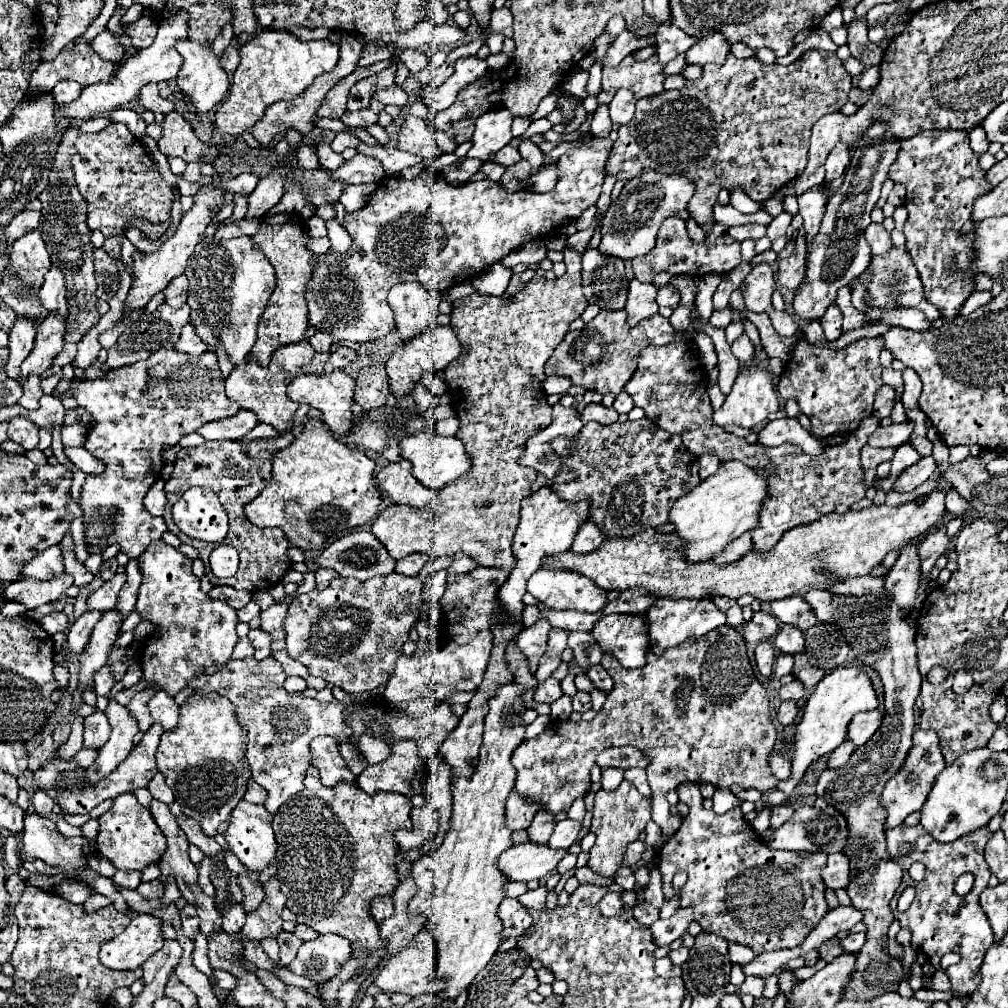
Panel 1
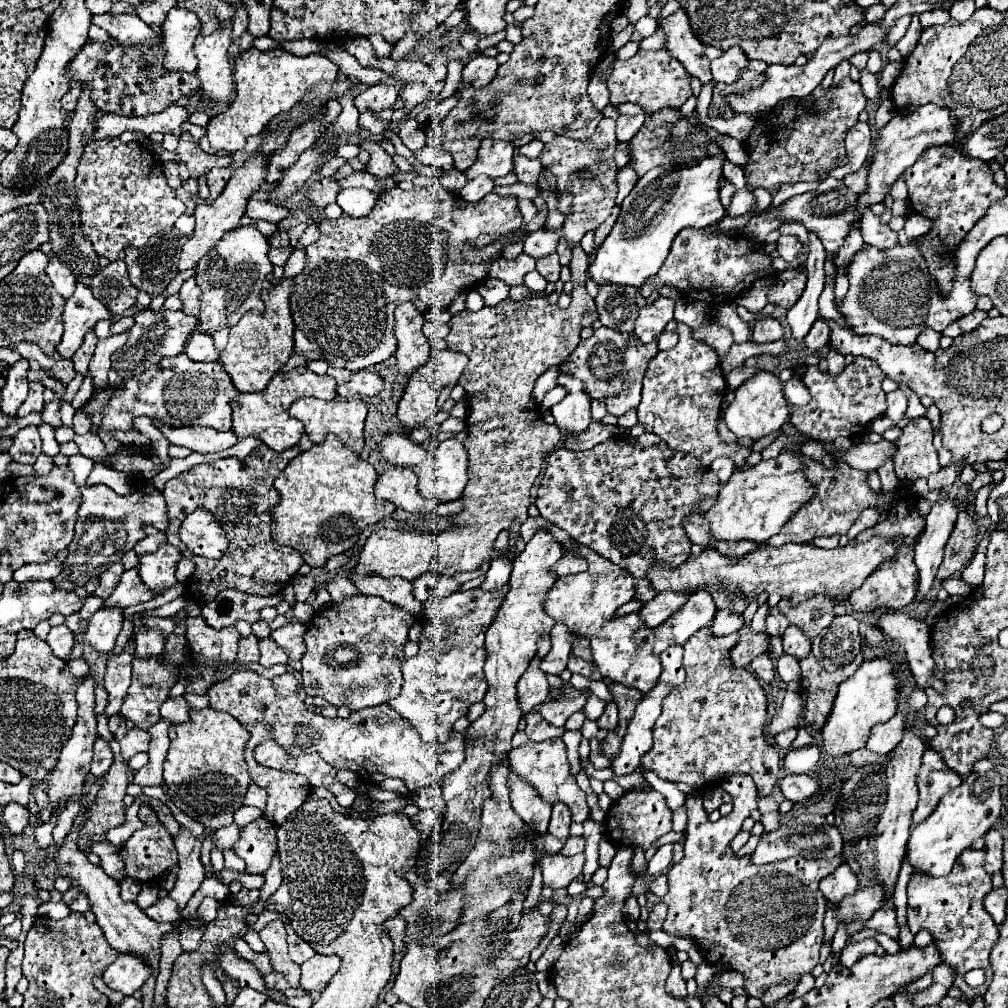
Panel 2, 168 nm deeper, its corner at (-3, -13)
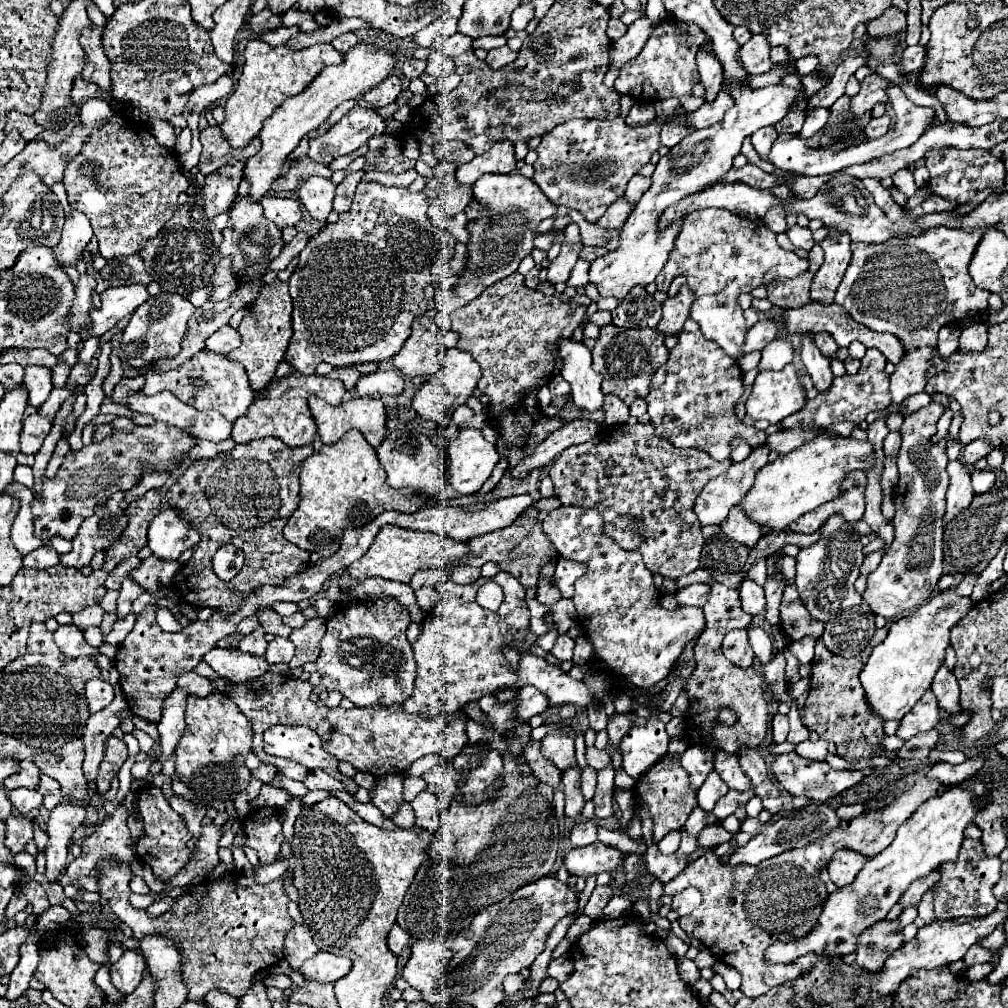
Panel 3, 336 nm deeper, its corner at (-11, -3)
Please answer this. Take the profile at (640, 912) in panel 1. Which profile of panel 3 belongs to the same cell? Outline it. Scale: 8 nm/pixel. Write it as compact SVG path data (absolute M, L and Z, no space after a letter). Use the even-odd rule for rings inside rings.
M684 889L682 893L678 893L678 895L672 897L672 911L676 911L680 917L688 915L688 913L692 913L700 905L700 901L702 901L700 891L696 891L696 889Z

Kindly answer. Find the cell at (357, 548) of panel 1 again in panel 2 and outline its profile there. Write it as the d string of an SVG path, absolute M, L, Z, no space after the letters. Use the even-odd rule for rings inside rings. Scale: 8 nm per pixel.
M352 569L348 571L348 577L354 581L354 585L364 595L378 595L384 601L390 601L390 603L400 606L413 616L418 616L423 611L423 604L413 595L412 582L406 579L401 577L393 577L388 580L384 577L356 577L356 573L352 573Z

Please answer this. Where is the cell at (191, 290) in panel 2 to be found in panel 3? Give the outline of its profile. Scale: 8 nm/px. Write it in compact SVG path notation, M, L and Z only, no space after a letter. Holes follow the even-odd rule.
M220 259L220 263L214 265L214 273L208 285L214 289L210 301L224 301L234 293L234 289L238 287L238 281L230 271L230 259Z

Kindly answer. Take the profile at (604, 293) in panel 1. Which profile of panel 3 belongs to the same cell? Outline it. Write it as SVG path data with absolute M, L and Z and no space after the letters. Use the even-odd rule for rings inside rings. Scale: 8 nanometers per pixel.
M634 287L632 295L628 295L624 303L618 303L618 307L612 311L612 323L616 327L654 329L660 321L660 313L660 303L656 303L650 293L646 293L644 287Z

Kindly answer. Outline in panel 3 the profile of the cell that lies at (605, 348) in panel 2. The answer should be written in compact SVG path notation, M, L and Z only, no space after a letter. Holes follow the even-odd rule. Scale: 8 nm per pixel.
M608 323L600 329L592 357L592 369L604 377L602 391L606 395L618 395L626 405L630 405L632 401L648 395L650 379L654 371L668 359L668 349L664 345L664 333L656 329L620 329Z

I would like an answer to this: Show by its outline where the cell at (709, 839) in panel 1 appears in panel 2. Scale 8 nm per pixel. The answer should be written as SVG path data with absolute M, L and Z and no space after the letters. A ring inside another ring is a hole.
M722 775L718 781L726 793L732 795L734 811L716 823L710 823L708 813L702 807L700 797L688 797L688 827L684 843L684 859L668 871L668 893L662 901L668 905L668 917L664 931L672 937L688 937L698 945L704 961L710 965L738 971L744 977L744 991L748 997L760 999L764 1005L776 1003L796 989L804 973L812 973L818 965L820 945L824 937L822 921L826 911L826 899L818 891L820 879L830 875L836 867L846 863L846 857L832 859L804 859L790 857L770 865L752 865L750 857L734 857L730 849L732 837L740 831L742 821L756 809L756 785L744 775Z

